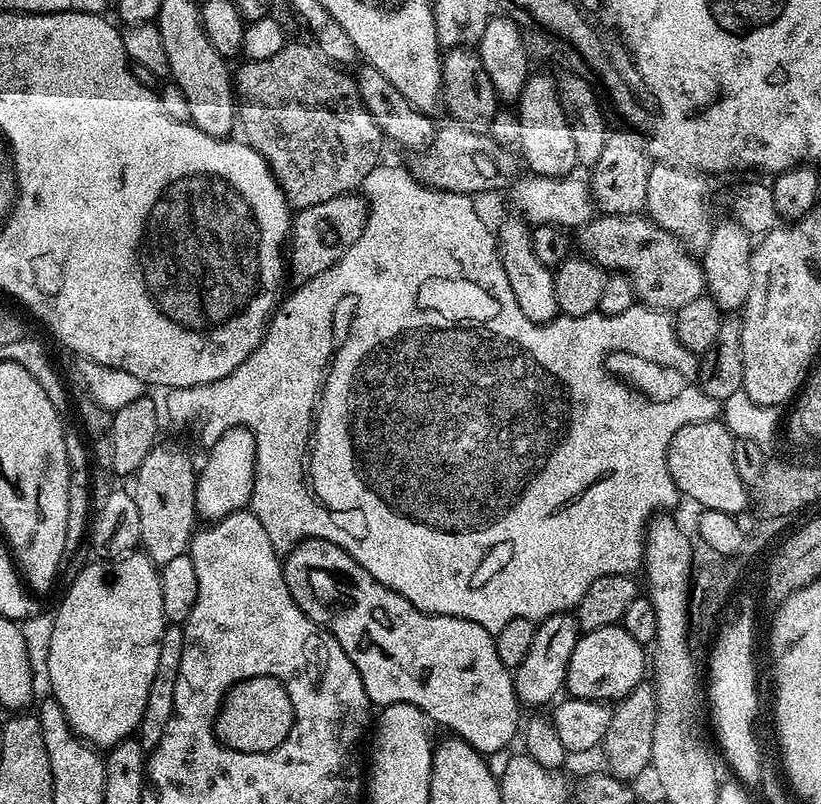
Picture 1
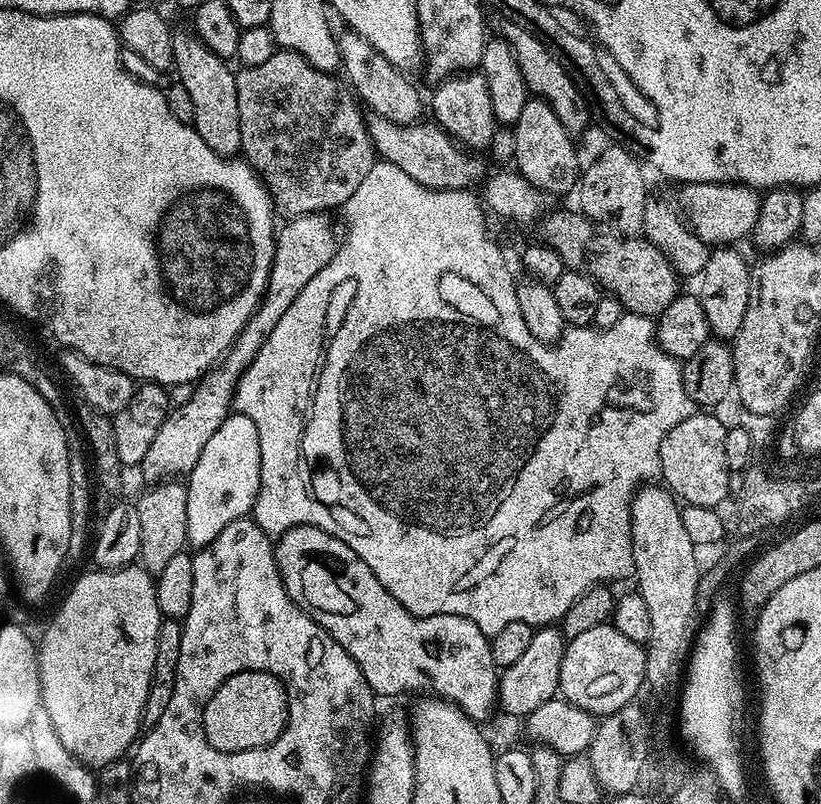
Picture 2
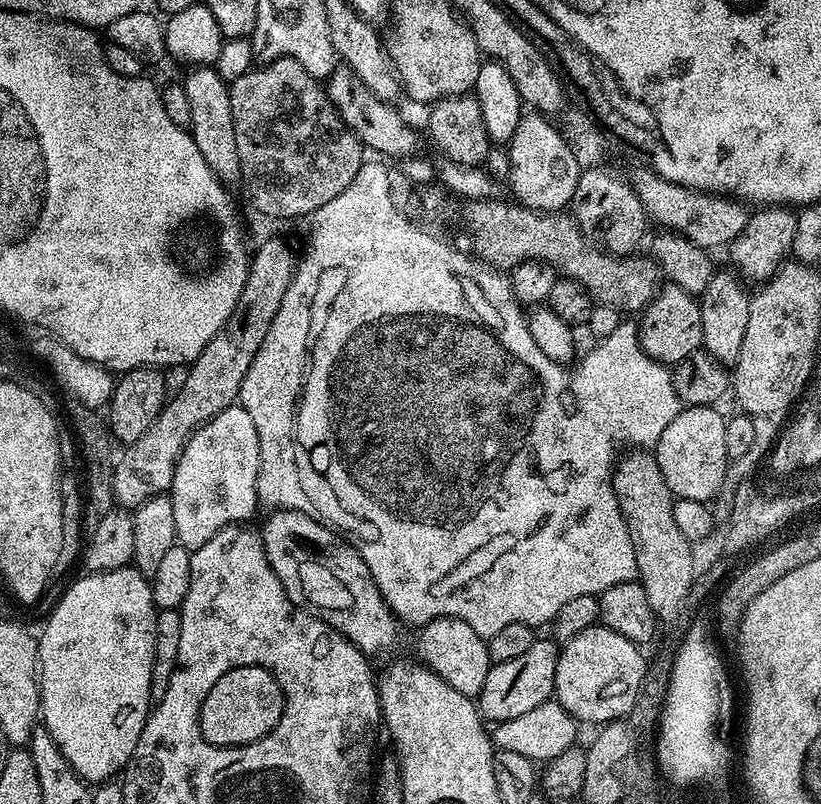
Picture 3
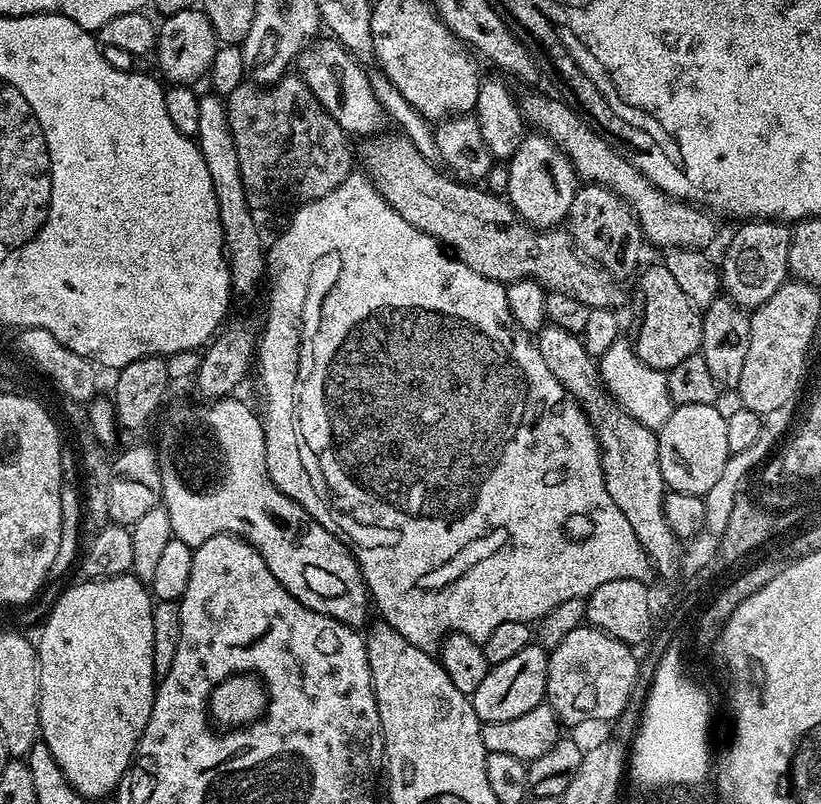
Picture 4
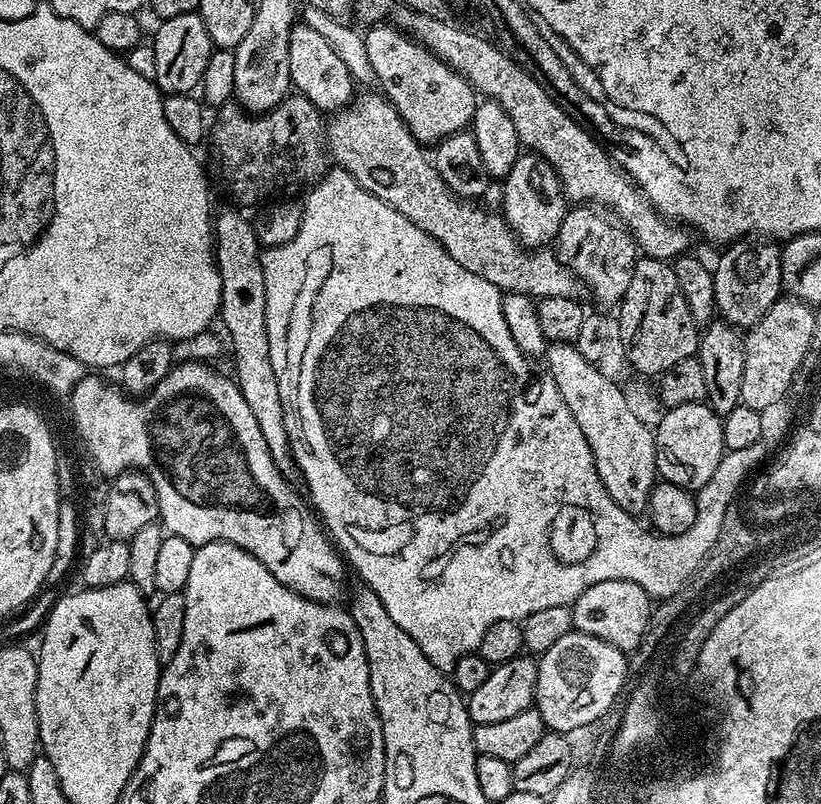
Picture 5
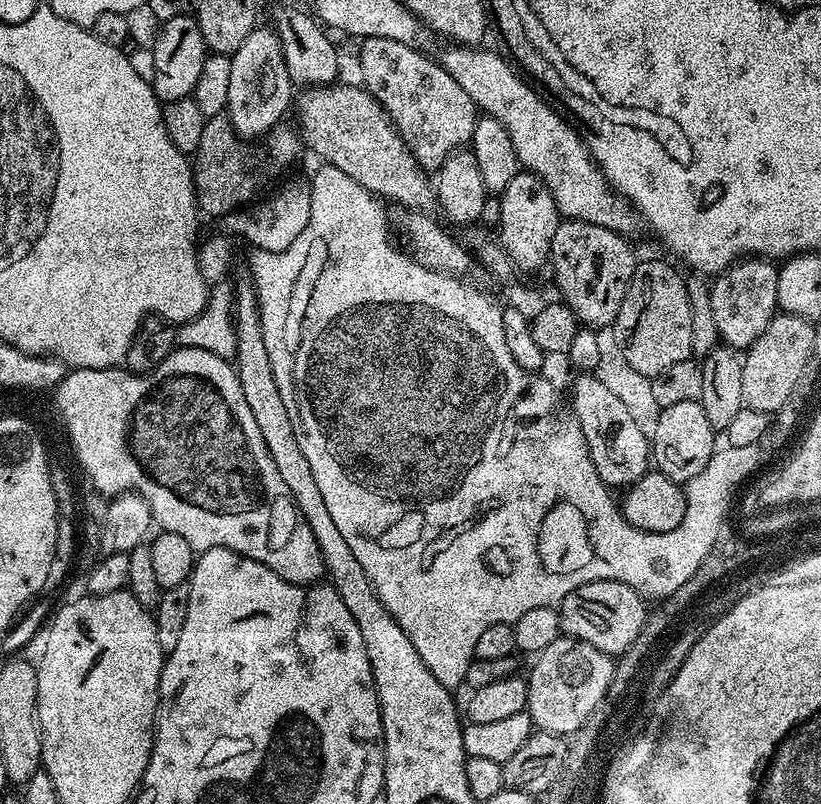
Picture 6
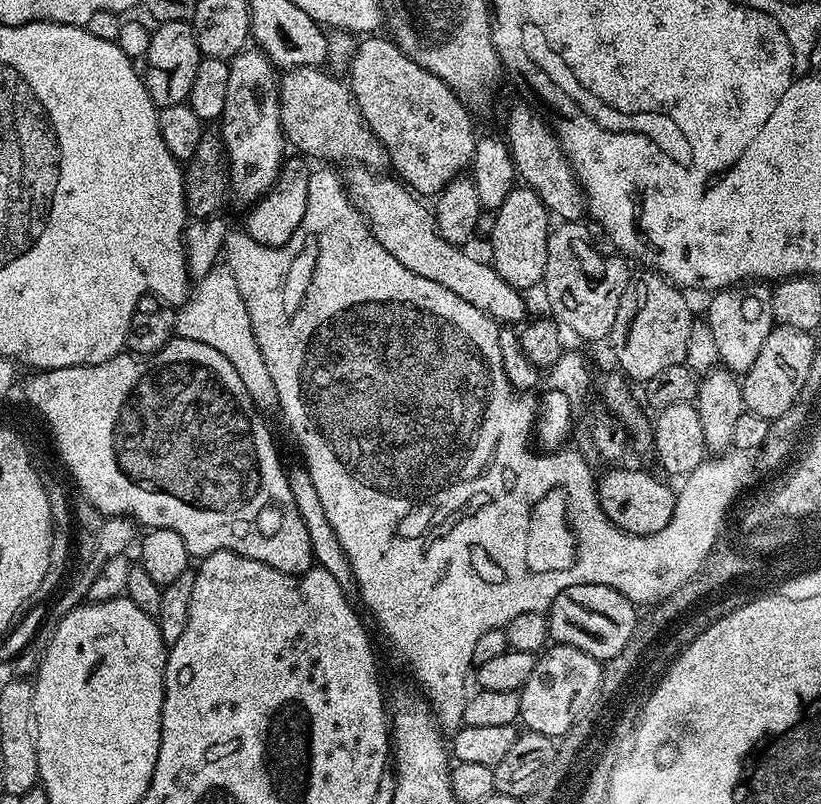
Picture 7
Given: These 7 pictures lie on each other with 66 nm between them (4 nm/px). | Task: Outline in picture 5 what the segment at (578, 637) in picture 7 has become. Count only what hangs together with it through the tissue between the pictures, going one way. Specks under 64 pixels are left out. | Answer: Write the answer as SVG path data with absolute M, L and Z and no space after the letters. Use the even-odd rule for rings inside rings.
M611 580L590 586L570 607L575 631L602 638L602 642L610 642L610 646L631 654L637 650L642 636L646 634L654 600L646 594L646 590L642 590L642 586L638 586L638 582Z

